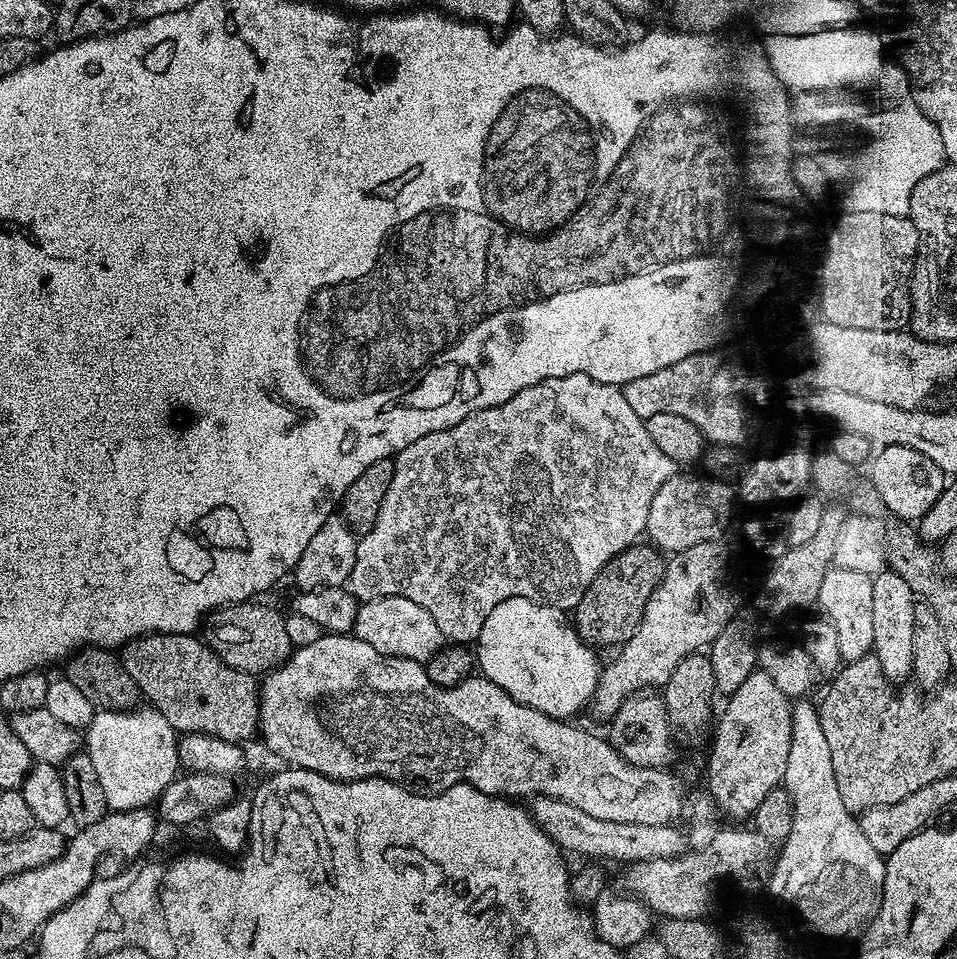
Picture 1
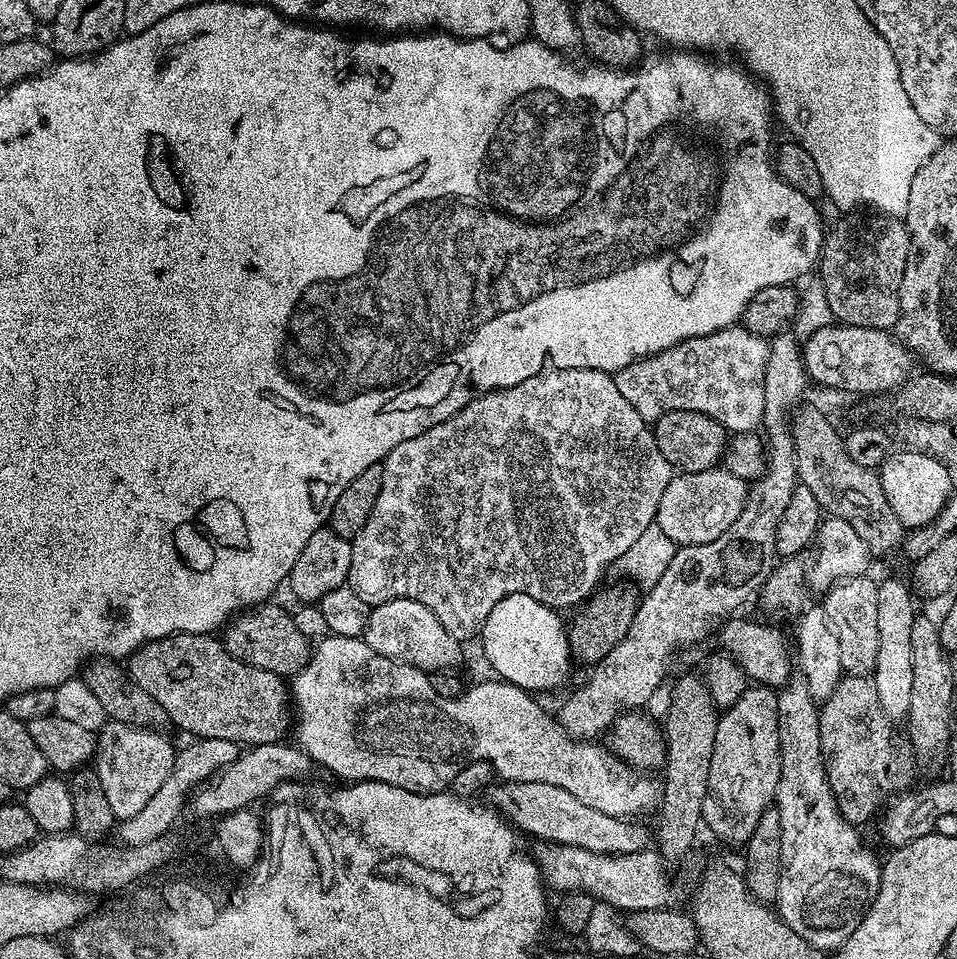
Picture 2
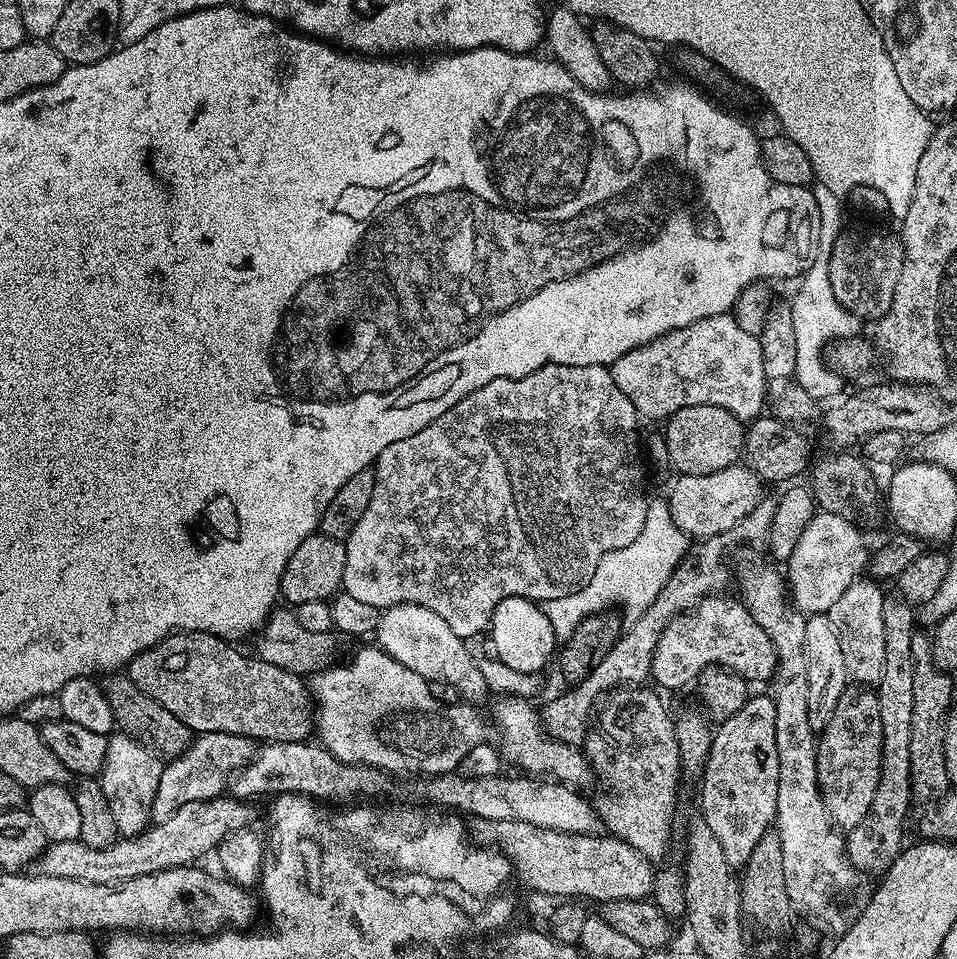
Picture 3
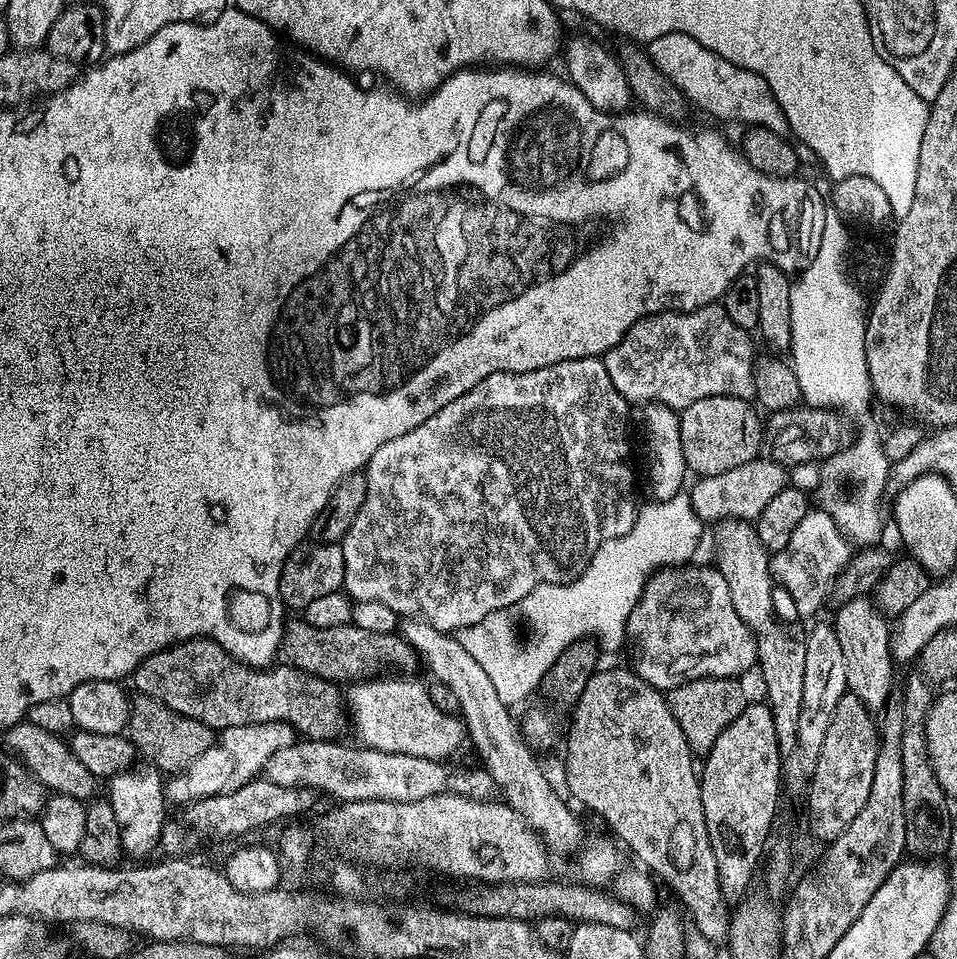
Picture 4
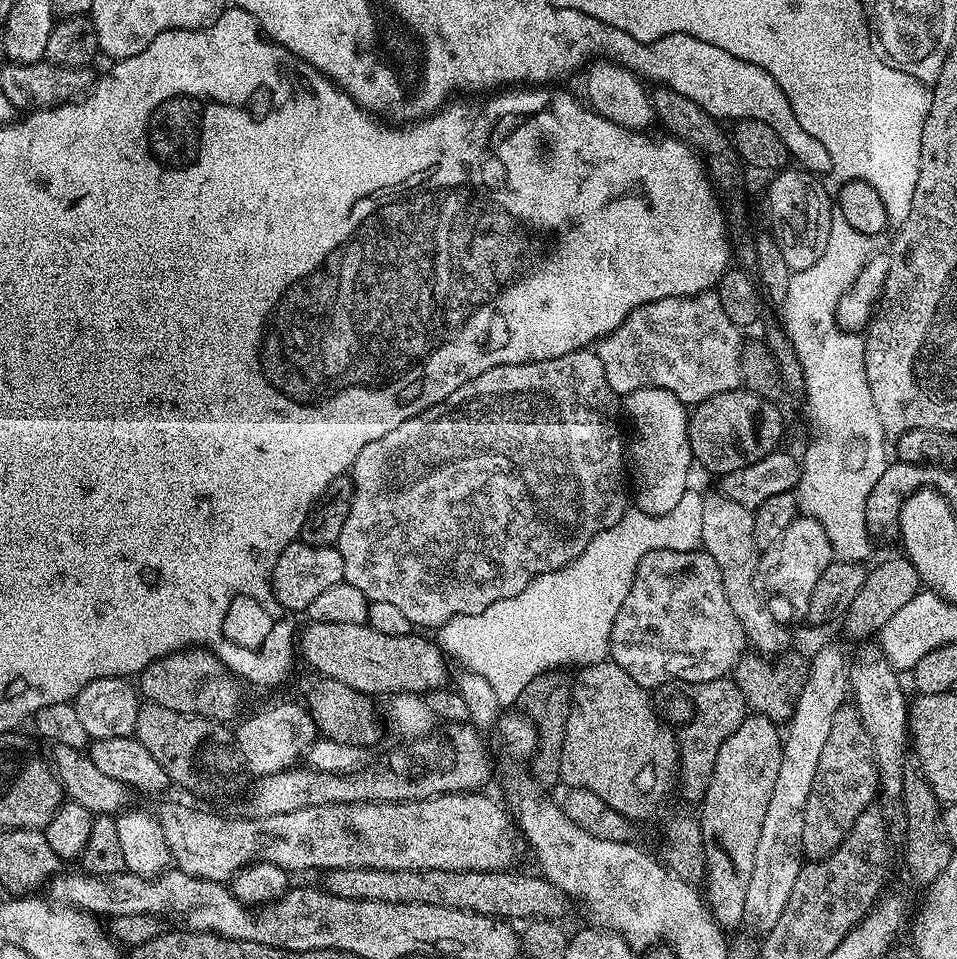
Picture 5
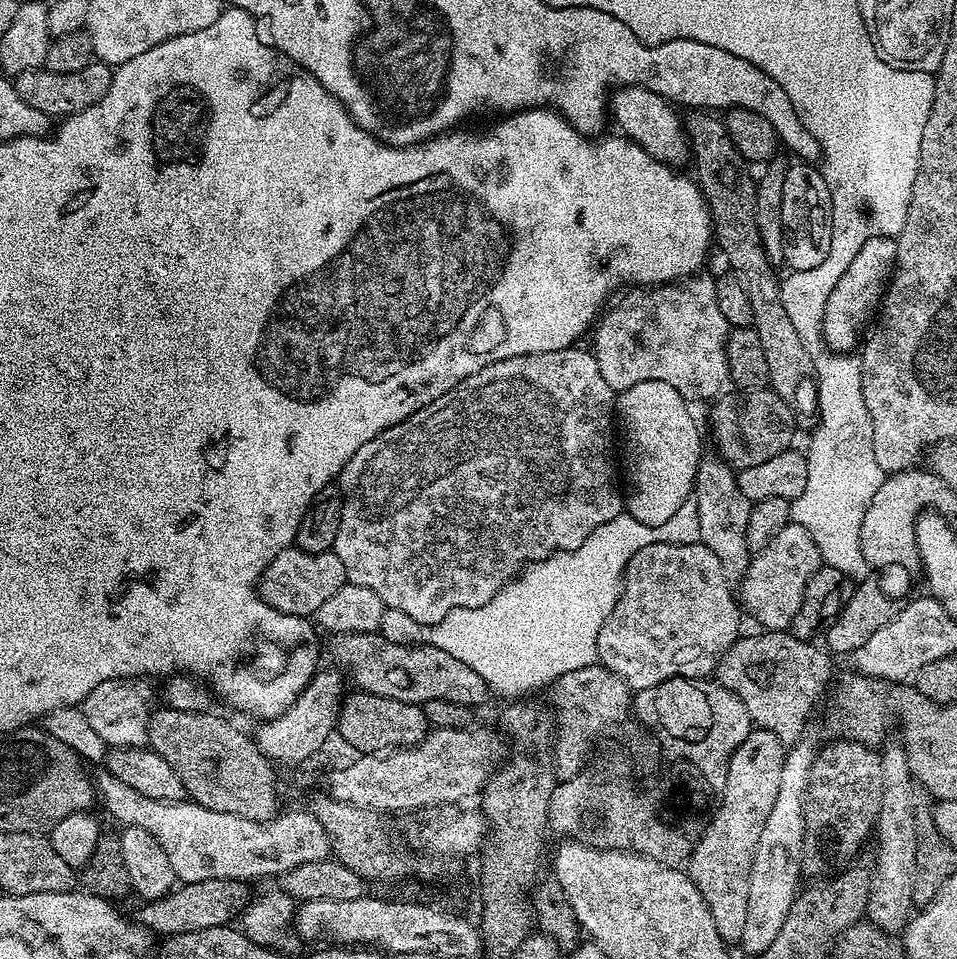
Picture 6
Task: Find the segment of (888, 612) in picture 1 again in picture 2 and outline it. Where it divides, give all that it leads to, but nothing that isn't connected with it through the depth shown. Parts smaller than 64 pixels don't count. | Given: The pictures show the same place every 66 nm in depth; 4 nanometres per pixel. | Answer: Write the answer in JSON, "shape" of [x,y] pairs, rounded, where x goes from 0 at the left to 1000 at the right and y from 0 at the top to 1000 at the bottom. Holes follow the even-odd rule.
{"shape":[[[920,605],[917,615],[917,686],[909,707],[917,719],[917,732],[933,753],[944,752],[951,740],[951,723],[955,715],[955,677],[951,670],[955,644],[959,641],[955,617],[940,605]]]}

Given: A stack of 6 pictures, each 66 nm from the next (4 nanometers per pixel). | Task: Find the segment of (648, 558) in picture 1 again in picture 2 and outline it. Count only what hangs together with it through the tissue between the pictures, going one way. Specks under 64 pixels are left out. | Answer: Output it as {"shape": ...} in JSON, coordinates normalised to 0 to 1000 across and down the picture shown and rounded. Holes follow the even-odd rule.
{"shape":[[[632,608],[624,612],[623,616],[601,635],[602,643],[599,644],[598,651],[596,647],[592,652],[594,676],[598,679],[598,688],[601,691],[621,694],[633,682],[637,682],[637,678],[642,678],[642,674],[650,669],[650,665],[654,665],[654,657],[658,657],[658,649],[662,649],[662,640],[671,621],[664,608],[651,608]]]}

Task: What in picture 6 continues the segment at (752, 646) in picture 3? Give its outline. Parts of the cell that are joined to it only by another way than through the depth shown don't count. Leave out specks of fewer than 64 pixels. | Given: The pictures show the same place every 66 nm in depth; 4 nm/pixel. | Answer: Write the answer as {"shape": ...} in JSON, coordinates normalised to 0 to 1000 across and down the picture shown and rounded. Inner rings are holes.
{"shape":[[[730,565],[680,567],[667,574],[654,590],[646,628],[629,657],[625,657],[623,687],[646,703],[660,719],[687,717],[705,705],[740,707],[747,702],[752,682],[774,662],[773,642],[774,631],[767,620],[766,610],[759,599],[754,599],[754,586],[750,586],[746,574]]]}

